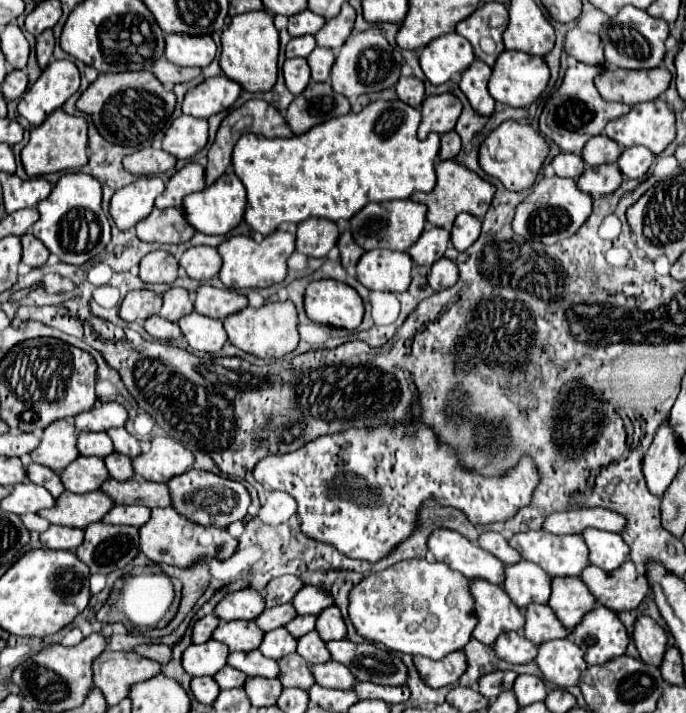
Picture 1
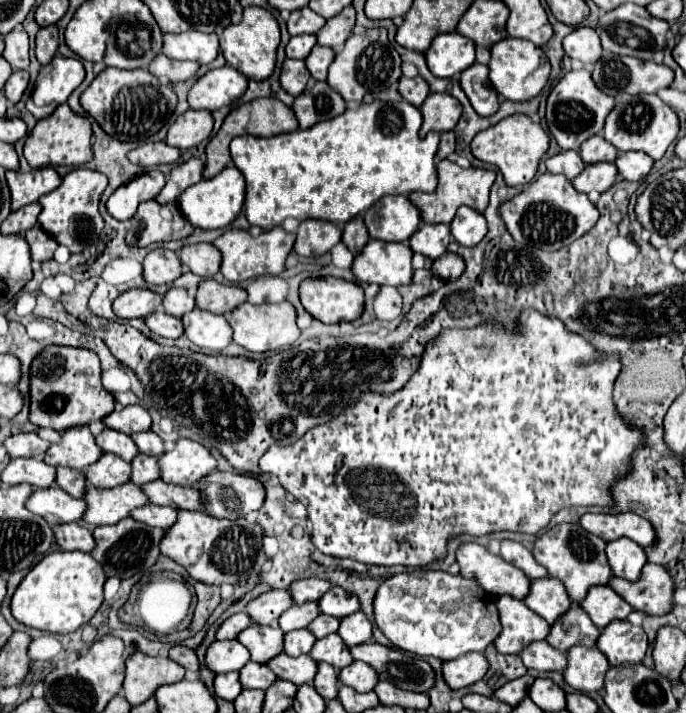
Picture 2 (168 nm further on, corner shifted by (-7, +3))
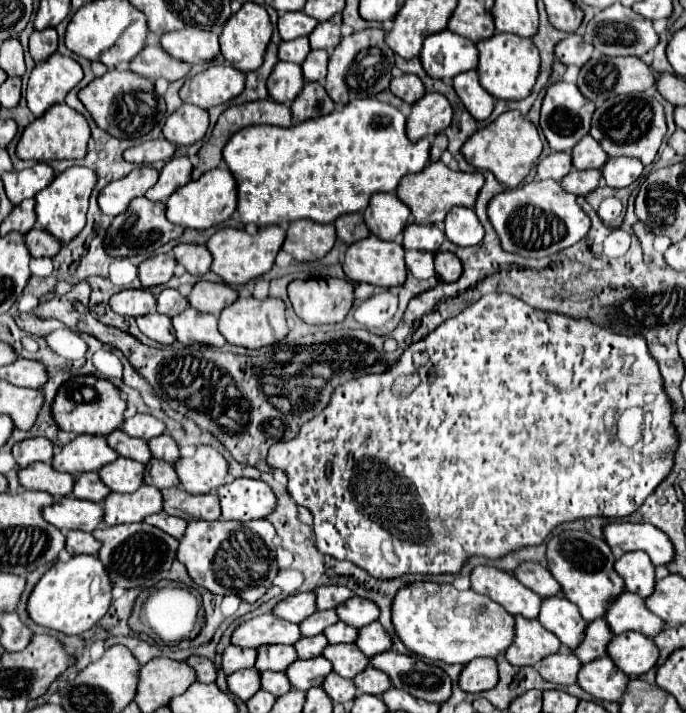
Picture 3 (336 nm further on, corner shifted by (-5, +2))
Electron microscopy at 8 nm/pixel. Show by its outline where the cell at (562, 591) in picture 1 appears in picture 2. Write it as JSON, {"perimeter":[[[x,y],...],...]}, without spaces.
{"perimeter":[[[610,586],[606,588],[590,588],[590,596],[586,596],[586,604],[582,610],[592,618],[592,622],[602,630],[614,620],[626,620],[634,608],[618,596]]]}

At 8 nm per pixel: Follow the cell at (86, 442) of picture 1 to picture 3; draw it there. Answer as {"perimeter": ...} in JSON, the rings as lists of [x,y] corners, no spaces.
{"perimeter":[[[116,429],[112,431],[108,437],[106,437],[108,445],[122,457],[128,457],[128,459],[134,459],[134,461],[140,461],[140,463],[146,463],[150,461],[150,449],[146,445],[144,439],[134,439],[134,437],[128,437],[124,431]]]}

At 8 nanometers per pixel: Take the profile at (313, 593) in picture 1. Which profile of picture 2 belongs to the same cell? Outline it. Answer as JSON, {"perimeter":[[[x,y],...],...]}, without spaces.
{"perimeter":[[[332,586],[320,598],[318,604],[320,604],[324,614],[334,616],[334,618],[346,618],[346,616],[350,616],[350,614],[360,610],[360,600],[354,594],[350,594],[344,588],[340,588],[340,586]]]}

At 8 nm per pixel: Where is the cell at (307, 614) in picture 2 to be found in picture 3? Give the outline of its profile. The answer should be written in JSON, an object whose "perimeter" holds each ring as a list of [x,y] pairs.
{"perimeter":[[[334,609],[316,611],[316,613],[312,613],[312,617],[308,617],[308,621],[300,623],[300,633],[302,633],[302,637],[312,637],[312,635],[322,633],[326,627],[330,627],[336,621],[338,621],[338,615]]]}

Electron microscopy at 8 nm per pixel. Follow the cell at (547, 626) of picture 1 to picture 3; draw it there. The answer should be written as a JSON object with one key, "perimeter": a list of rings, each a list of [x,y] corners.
{"perimeter":[[[604,619],[590,621],[586,631],[584,631],[584,641],[580,641],[580,645],[572,653],[582,663],[592,661],[592,659],[600,657],[606,651],[606,645],[608,645],[610,639],[612,639],[612,631],[608,629],[608,623]]]}

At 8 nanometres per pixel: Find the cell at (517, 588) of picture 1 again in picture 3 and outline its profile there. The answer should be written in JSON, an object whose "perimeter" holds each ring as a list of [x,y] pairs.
{"perimeter":[[[546,597],[542,601],[538,621],[544,629],[552,631],[568,649],[574,649],[582,641],[586,629],[586,621],[580,617],[576,605],[564,597]]]}

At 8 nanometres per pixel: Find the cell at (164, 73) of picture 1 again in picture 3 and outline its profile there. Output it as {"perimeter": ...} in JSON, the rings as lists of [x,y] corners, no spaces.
{"perimeter":[[[146,45],[144,53],[136,55],[136,59],[130,63],[130,69],[138,75],[144,75],[150,81],[156,81],[158,77],[164,77],[168,81],[178,81],[188,75],[190,65],[178,59],[172,59],[160,45]]]}

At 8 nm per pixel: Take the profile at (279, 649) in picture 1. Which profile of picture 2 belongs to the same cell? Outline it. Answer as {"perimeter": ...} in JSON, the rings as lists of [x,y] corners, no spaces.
{"perimeter":[[[298,630],[298,632],[288,632],[284,638],[284,652],[290,656],[300,656],[308,654],[316,642],[316,636],[310,630]]]}

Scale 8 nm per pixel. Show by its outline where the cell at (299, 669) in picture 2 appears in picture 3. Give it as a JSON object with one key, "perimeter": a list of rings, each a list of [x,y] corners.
{"perimeter":[[[314,657],[314,659],[296,659],[288,669],[286,677],[294,689],[308,691],[314,685],[322,685],[324,677],[332,671],[332,665],[324,657]]]}

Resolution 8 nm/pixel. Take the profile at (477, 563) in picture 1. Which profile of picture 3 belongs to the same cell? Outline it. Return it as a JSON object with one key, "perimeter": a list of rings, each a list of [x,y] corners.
{"perimeter":[[[478,565],[470,573],[470,587],[476,593],[488,595],[492,601],[502,605],[508,613],[520,613],[528,619],[536,619],[540,611],[542,599],[536,597],[528,587],[520,585],[520,581],[492,565]]]}

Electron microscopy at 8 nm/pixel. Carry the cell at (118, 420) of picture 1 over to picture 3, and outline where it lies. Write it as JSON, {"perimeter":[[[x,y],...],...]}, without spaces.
{"perimeter":[[[136,413],[134,417],[126,419],[124,425],[120,427],[124,433],[128,433],[130,437],[140,437],[140,439],[148,439],[148,437],[156,437],[164,433],[164,423],[152,415],[142,415]]]}

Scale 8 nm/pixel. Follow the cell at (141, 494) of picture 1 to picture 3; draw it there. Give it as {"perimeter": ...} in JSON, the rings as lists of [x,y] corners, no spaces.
{"perimeter":[[[168,487],[162,489],[162,497],[164,497],[164,511],[168,515],[176,515],[186,521],[220,519],[220,505],[216,493],[190,495],[182,487]]]}

